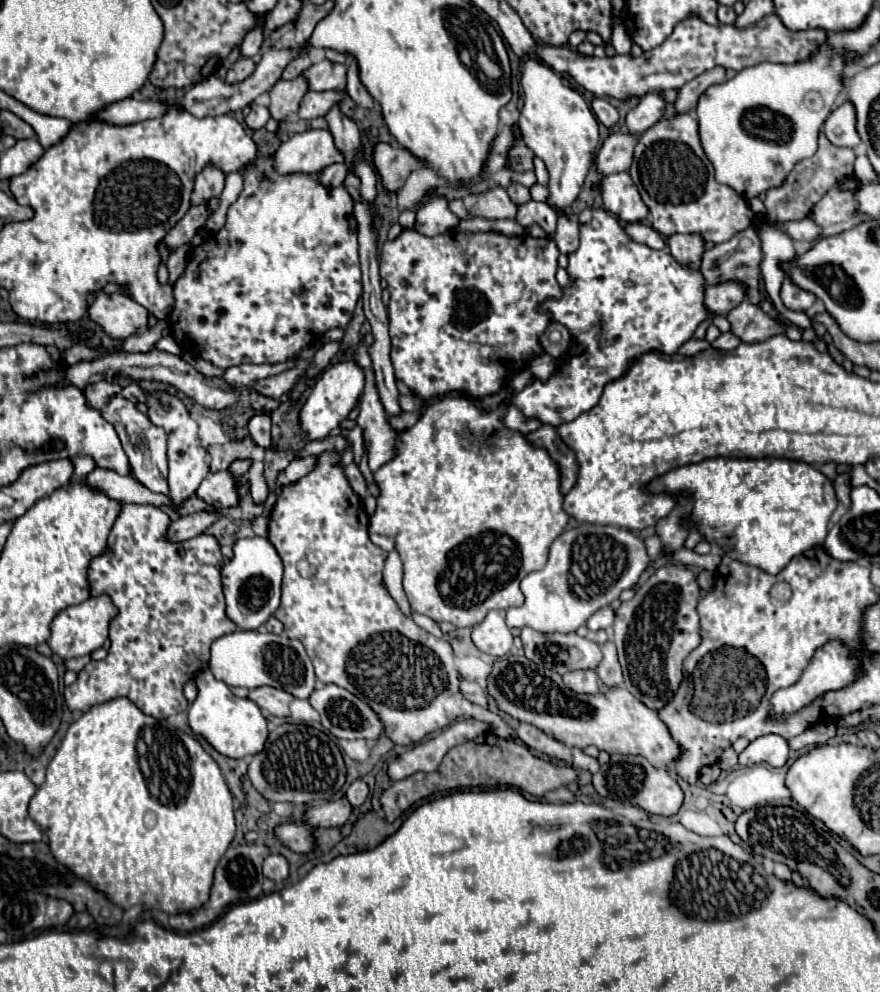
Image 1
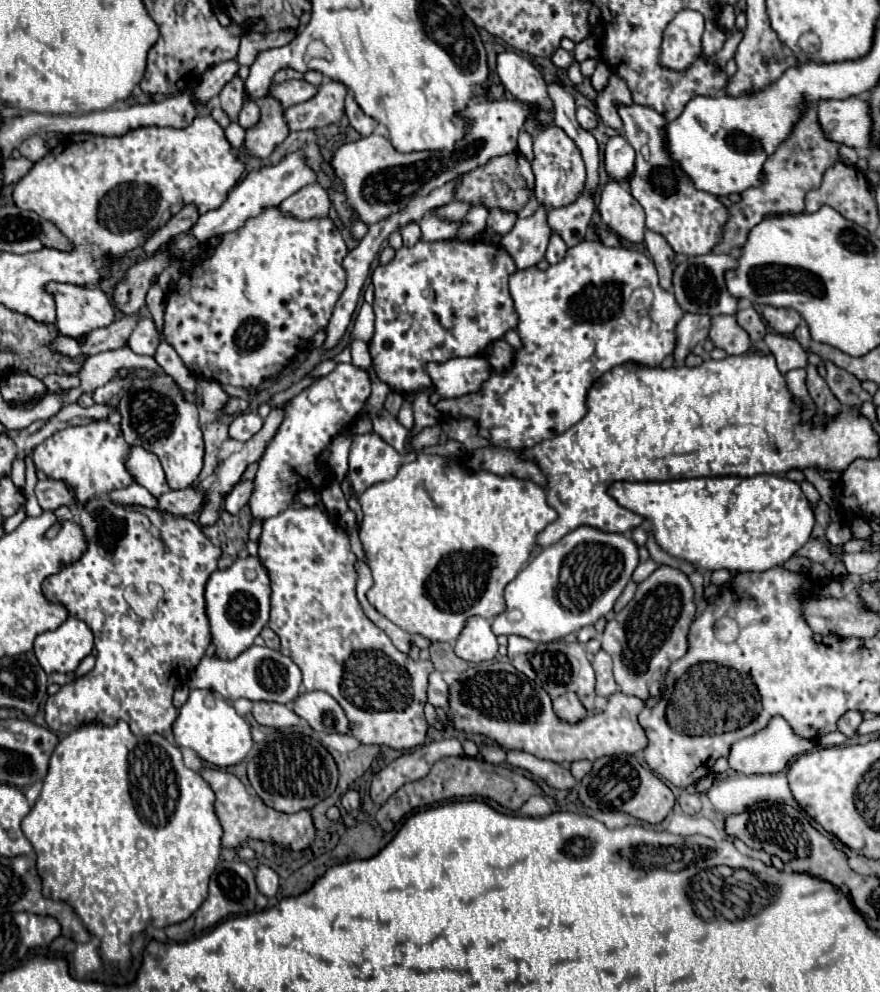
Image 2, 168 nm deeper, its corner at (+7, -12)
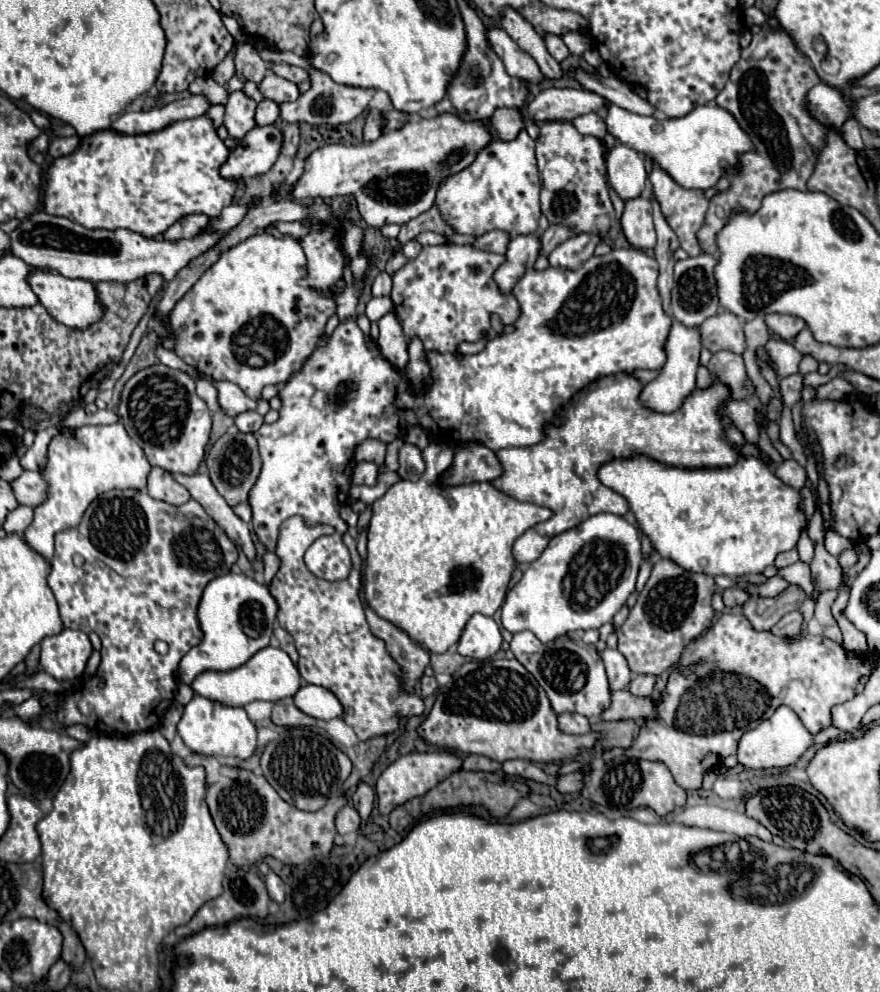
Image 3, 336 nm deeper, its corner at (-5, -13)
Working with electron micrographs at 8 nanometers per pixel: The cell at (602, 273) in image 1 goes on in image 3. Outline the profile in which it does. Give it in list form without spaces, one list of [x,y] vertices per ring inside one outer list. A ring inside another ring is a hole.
[[[613,248],[609,254],[605,256],[593,256],[591,260],[585,260],[581,264],[579,270],[561,270],[561,268],[545,268],[545,270],[533,270],[529,268],[521,278],[519,278],[519,284],[515,284],[513,292],[517,294],[517,300],[521,304],[521,316],[519,320],[515,322],[515,332],[511,334],[505,334],[501,338],[495,338],[487,344],[487,348],[479,354],[473,354],[473,356],[463,356],[459,358],[457,354],[437,354],[437,352],[427,352],[427,358],[429,358],[429,364],[433,368],[433,384],[429,388],[429,392],[421,394],[421,396],[413,396],[409,394],[407,390],[407,380],[401,372],[397,372],[383,356],[381,352],[373,352],[367,348],[367,342],[363,338],[363,332],[359,330],[357,322],[355,320],[345,320],[337,326],[337,330],[333,332],[333,336],[329,338],[329,342],[323,346],[323,348],[317,348],[305,362],[305,366],[301,368],[301,372],[291,378],[279,392],[281,400],[283,400],[283,406],[279,410],[279,420],[275,424],[263,424],[257,432],[255,432],[255,438],[259,442],[259,452],[261,452],[261,458],[263,458],[263,470],[253,486],[253,490],[249,492],[249,504],[253,508],[253,530],[257,534],[257,538],[265,544],[267,550],[275,550],[275,544],[277,544],[277,534],[279,534],[279,526],[283,520],[295,516],[295,514],[301,514],[305,518],[307,524],[331,524],[339,536],[343,536],[347,532],[347,522],[341,520],[339,516],[339,506],[345,504],[347,500],[347,492],[349,492],[349,476],[351,476],[351,470],[355,466],[355,460],[353,460],[353,454],[355,454],[355,448],[361,440],[365,438],[377,438],[377,440],[383,440],[383,442],[393,442],[397,436],[401,436],[401,430],[409,424],[421,424],[423,428],[427,430],[433,430],[433,436],[435,438],[441,438],[443,442],[455,446],[455,442],[463,444],[463,442],[479,442],[479,444],[485,444],[487,448],[491,450],[501,450],[501,448],[511,448],[511,446],[531,446],[531,444],[539,444],[539,440],[543,440],[543,428],[547,428],[547,424],[555,422],[559,410],[571,400],[571,396],[575,396],[575,392],[583,390],[587,384],[591,384],[591,380],[597,380],[599,376],[609,376],[609,374],[617,374],[617,372],[635,372],[639,368],[649,368],[649,370],[659,370],[663,368],[663,364],[667,362],[667,352],[663,352],[663,344],[667,342],[667,332],[671,330],[671,324],[675,322],[673,316],[665,314],[663,310],[663,304],[661,304],[661,296],[659,296],[659,290],[657,290],[657,278],[659,278],[659,264],[653,256],[649,256],[647,252],[643,250],[637,250],[637,248]],[[317,388],[323,388],[329,396],[335,396],[335,406],[327,408],[327,410],[317,410],[311,406],[309,398],[315,394]]]

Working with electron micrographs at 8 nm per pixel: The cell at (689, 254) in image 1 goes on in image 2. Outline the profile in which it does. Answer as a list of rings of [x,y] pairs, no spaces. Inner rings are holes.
[[[645,231],[645,245],[647,245],[647,251],[657,267],[657,273],[659,273],[659,285],[669,291],[671,289],[671,271],[675,269],[675,251],[671,249],[671,245],[659,235],[659,233],[653,233],[653,231]]]

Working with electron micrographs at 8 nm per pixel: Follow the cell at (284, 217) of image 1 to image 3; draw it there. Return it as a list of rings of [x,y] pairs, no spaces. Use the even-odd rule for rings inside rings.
[[[255,234],[235,248],[229,248],[219,256],[219,260],[203,272],[195,286],[183,296],[169,318],[171,330],[175,334],[175,354],[189,366],[203,370],[215,380],[235,382],[249,398],[259,400],[261,390],[269,384],[283,384],[293,372],[303,368],[307,356],[315,350],[315,344],[325,332],[327,320],[335,314],[337,304],[331,294],[345,290],[345,280],[339,280],[327,292],[309,288],[309,294],[301,298],[303,286],[299,280],[307,276],[307,258],[299,240],[293,236],[275,238],[271,234]]]

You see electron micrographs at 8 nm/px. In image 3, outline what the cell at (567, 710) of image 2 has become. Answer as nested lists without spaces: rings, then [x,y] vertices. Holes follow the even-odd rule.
[[[565,712],[559,716],[559,730],[565,734],[587,734],[591,730],[591,724],[585,716],[577,712]]]

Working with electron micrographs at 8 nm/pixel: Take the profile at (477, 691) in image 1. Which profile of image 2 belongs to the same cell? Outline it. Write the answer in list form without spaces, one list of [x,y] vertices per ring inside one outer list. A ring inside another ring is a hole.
[[[437,671],[429,675],[429,685],[427,685],[427,701],[433,707],[447,707],[447,683],[439,677]]]

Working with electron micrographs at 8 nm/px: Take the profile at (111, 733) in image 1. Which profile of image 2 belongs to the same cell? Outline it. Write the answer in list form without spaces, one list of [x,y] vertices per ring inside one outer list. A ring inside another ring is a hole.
[[[119,721],[113,727],[99,725],[99,723],[89,723],[89,725],[79,727],[77,731],[69,733],[65,739],[61,739],[59,745],[55,747],[55,751],[51,755],[51,763],[49,763],[49,773],[43,781],[43,791],[41,791],[37,803],[33,805],[33,809],[29,811],[29,815],[21,821],[21,829],[37,853],[37,873],[43,881],[43,897],[55,899],[55,901],[65,901],[79,915],[79,919],[83,921],[87,931],[91,935],[99,937],[99,941],[101,941],[99,955],[103,961],[117,963],[119,969],[129,967],[131,941],[147,925],[163,929],[167,925],[181,923],[181,921],[189,919],[199,909],[203,899],[207,897],[207,883],[209,883],[211,873],[215,871],[215,865],[217,865],[217,859],[221,853],[221,835],[223,835],[219,819],[213,811],[213,801],[215,801],[215,793],[211,791],[211,787],[205,783],[205,779],[197,771],[183,765],[179,747],[171,745],[165,737],[161,737],[161,735],[137,737],[129,731],[127,723],[123,723],[123,721]],[[139,841],[145,841],[147,847],[137,849]]]

